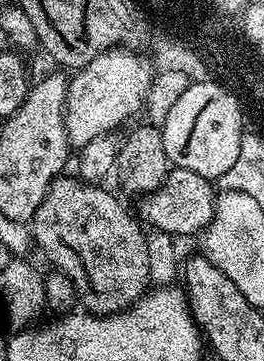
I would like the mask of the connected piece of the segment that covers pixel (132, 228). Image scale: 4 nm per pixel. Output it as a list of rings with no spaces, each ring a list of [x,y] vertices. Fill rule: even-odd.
[[[60,176],[54,179],[49,186],[49,191],[43,196],[42,203],[39,204],[39,208],[31,221],[32,241],[35,243],[37,250],[38,248],[41,249],[42,252],[49,257],[50,263],[48,265],[62,270],[75,284],[80,305],[84,307],[88,313],[94,316],[100,316],[103,314],[120,314],[128,311],[129,307],[135,305],[151,286],[147,260],[148,237],[146,232],[141,231],[141,228],[143,229],[142,223],[138,221],[136,217],[133,219],[132,216],[129,215],[128,210],[117,200],[116,196],[113,195],[111,191],[104,190],[104,185],[88,184],[77,176],[72,176],[72,178],[67,177],[68,176]]]

